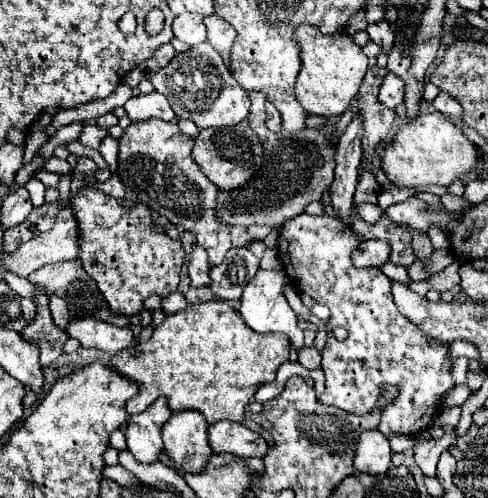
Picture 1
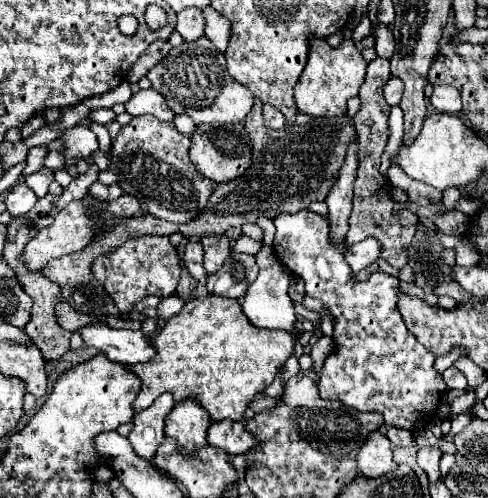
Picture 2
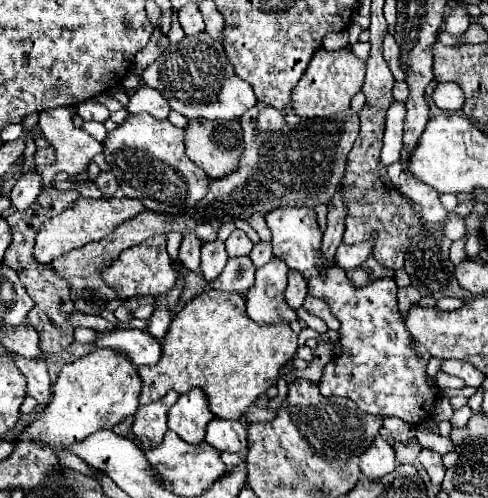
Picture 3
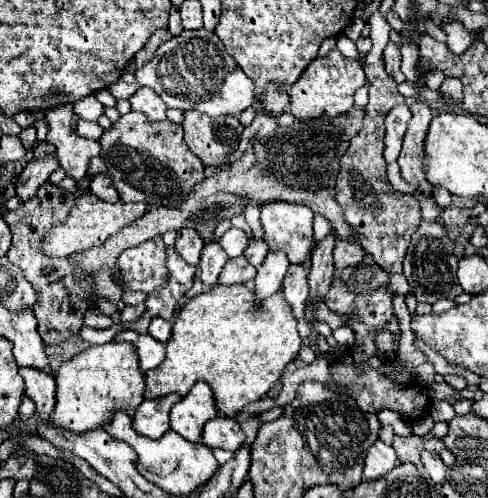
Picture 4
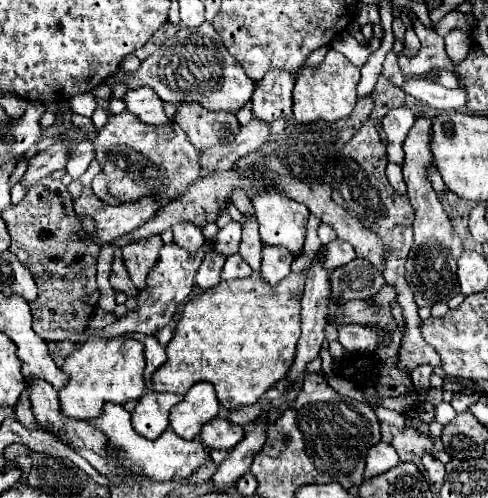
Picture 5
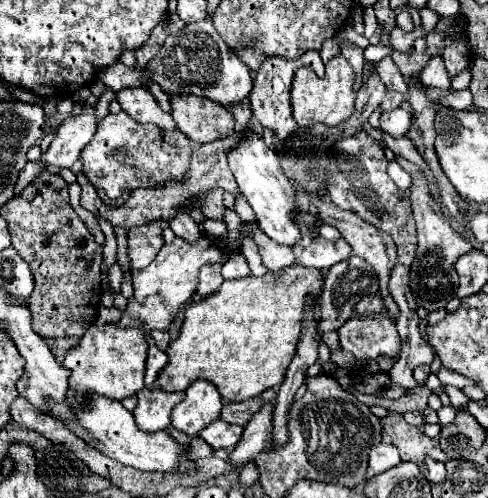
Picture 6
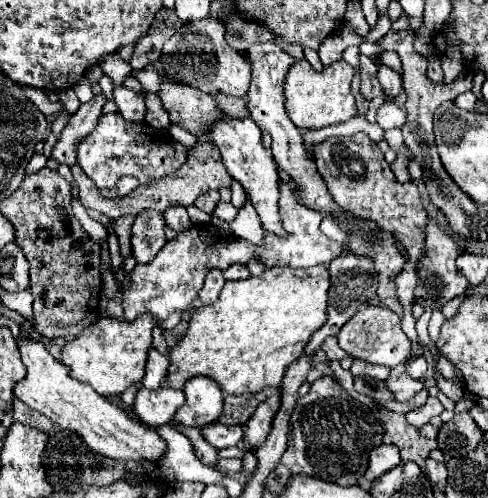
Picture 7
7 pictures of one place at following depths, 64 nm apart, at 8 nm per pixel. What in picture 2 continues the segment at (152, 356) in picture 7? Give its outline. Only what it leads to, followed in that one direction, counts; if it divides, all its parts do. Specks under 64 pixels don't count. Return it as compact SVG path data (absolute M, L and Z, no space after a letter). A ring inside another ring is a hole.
M96 322L82 326L78 332L86 346L98 348L110 360L120 364L148 362L154 356L154 348L142 330L116 330L106 322Z

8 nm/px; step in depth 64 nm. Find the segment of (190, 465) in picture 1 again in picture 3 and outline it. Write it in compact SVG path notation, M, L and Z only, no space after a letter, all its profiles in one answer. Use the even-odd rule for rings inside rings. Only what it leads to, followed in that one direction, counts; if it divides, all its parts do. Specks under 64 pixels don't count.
M198 388L180 396L168 412L168 428L188 444L200 444L206 434L206 424L212 420L208 400Z

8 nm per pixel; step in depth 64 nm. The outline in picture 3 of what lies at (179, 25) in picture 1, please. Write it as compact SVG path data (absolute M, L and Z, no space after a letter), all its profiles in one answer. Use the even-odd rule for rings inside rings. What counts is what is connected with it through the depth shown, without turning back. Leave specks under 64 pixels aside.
M186 4L184 8L180 8L178 22L180 22L186 36L196 36L198 32L204 30L204 20L198 10L198 4Z

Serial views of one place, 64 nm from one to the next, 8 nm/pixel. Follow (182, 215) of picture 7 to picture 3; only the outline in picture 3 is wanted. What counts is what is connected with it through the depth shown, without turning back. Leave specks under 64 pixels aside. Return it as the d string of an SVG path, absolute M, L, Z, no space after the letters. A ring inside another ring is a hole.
M192 234L184 236L178 260L192 272L200 272L200 248L202 248L202 242L196 240L196 236Z

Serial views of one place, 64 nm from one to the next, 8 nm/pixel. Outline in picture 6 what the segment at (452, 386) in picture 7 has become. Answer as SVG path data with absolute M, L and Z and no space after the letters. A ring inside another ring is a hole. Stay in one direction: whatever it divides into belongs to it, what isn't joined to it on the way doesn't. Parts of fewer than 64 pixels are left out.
M446 386L446 394L450 396L450 402L452 402L452 406L454 406L456 410L466 408L466 404L470 402L470 400L468 400L468 396L466 396L462 390L454 388L454 386Z

